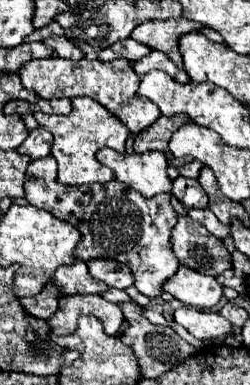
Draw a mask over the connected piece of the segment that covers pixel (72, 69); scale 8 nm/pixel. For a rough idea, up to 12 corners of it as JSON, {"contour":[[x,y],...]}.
{"contour":[[60,57],[18,75],[42,99],[96,99],[134,135],[160,117],[130,61]]}

